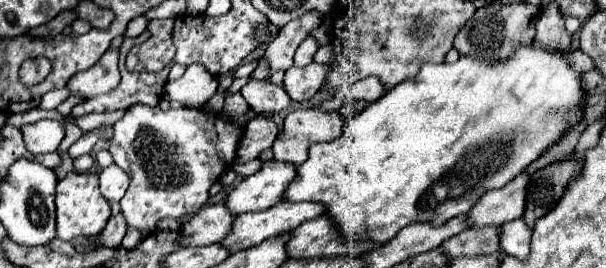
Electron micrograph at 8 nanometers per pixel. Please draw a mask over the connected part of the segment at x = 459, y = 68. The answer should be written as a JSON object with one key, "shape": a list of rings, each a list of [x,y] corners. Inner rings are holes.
{"shape":[[[532,43],[532,45],[520,45],[520,49],[516,49],[516,53],[512,53],[512,57],[508,57],[508,61],[496,61],[496,65],[484,65],[484,61],[476,61],[474,57],[460,57],[456,63],[446,63],[446,61],[444,63],[428,63],[428,65],[424,65],[424,69],[420,69],[420,73],[414,79],[408,79],[408,81],[396,85],[388,93],[378,77],[368,77],[368,79],[354,83],[352,93],[350,93],[352,99],[362,99],[372,105],[368,105],[360,115],[356,115],[350,121],[350,125],[346,125],[344,133],[338,139],[334,139],[330,143],[316,143],[310,147],[308,159],[298,167],[298,175],[292,181],[292,185],[288,187],[288,191],[284,193],[284,199],[288,199],[288,201],[322,201],[326,205],[326,213],[334,221],[338,219],[338,225],[344,231],[344,235],[354,241],[370,237],[372,241],[386,243],[402,227],[410,225],[410,223],[430,221],[434,225],[442,225],[450,217],[468,215],[472,205],[476,205],[476,201],[486,191],[504,187],[516,175],[526,171],[526,167],[532,161],[536,161],[536,157],[540,157],[540,153],[544,149],[548,149],[548,145],[554,145],[556,141],[560,141],[560,137],[564,137],[564,133],[572,125],[580,123],[580,105],[584,105],[584,85],[580,85],[580,73],[574,71],[568,63],[570,53],[572,53],[572,49],[568,49],[568,53],[548,53],[548,49],[536,49],[536,45]],[[454,187],[460,187],[458,197],[450,195],[450,189],[454,189]]]}

